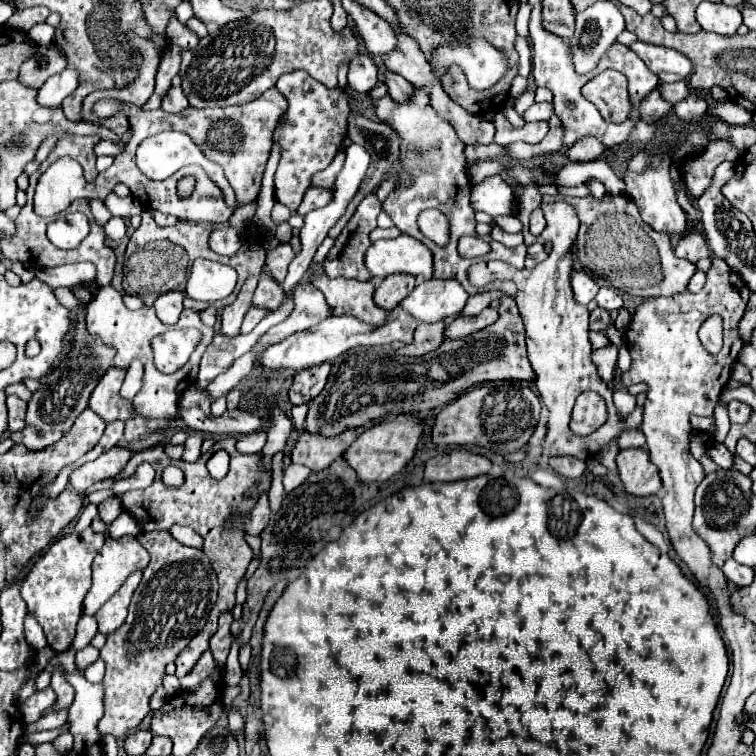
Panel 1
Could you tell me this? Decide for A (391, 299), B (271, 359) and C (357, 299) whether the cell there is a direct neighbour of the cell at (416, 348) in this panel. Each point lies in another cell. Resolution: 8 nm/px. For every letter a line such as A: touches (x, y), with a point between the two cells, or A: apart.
A: apart
B: touches (413, 336)
C: apart

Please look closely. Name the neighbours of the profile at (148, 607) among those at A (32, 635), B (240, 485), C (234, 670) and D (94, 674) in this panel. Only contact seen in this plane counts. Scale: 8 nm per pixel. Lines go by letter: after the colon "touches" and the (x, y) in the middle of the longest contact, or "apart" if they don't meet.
A: apart
B: touches (211, 606)
C: apart
D: touches (104, 669)

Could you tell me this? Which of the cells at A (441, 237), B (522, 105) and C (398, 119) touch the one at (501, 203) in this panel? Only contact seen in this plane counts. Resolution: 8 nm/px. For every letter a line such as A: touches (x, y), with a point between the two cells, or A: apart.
A: apart
B: apart
C: touches (469, 199)

